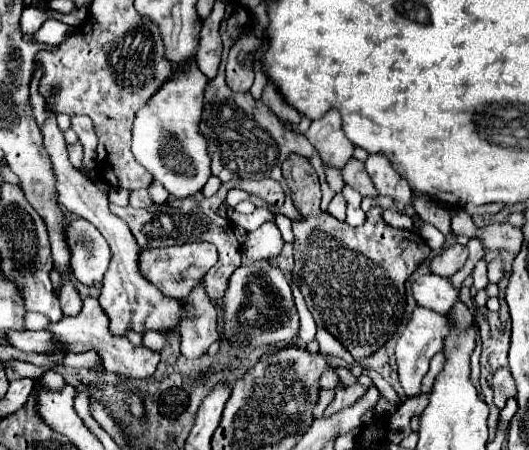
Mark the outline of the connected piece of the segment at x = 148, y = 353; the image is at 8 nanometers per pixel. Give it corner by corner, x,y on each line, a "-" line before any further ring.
88,296
88,298
84,298
82,312
76,318
62,318
56,324
48,324
46,330
52,334
54,346
60,348
60,350
66,350
66,352
98,350
102,360
104,360
104,370
106,372
120,374
120,376
126,376
126,378
148,378
160,362
160,352
150,350
146,346
134,346
134,344
128,342
128,338
110,334
108,322
110,320
106,318
106,312
102,310
100,302
92,296

